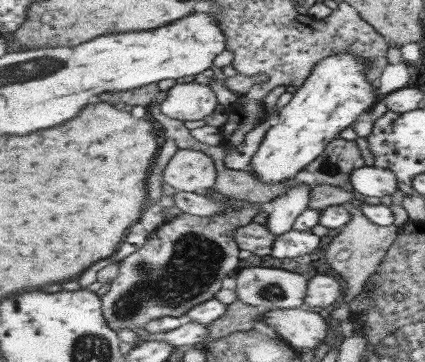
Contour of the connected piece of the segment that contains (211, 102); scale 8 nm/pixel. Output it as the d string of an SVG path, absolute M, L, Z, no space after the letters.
M197 82L176 84L168 90L166 99L160 104L160 110L169 118L177 120L203 120L213 114L217 108L217 94L211 86Z

